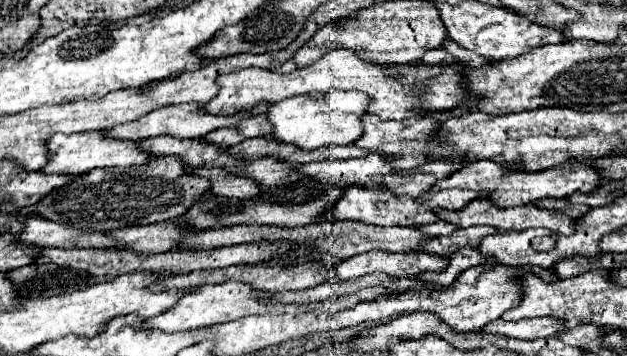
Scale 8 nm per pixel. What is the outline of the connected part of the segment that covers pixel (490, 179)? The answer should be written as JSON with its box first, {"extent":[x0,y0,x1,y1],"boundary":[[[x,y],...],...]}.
{"extent":[431,161,601,207],"boundary":[[[475,161],[475,163],[465,165],[461,171],[449,175],[447,179],[435,183],[431,187],[431,191],[451,189],[451,187],[487,191],[487,199],[491,203],[495,203],[499,207],[515,207],[515,205],[529,205],[537,199],[561,199],[575,191],[589,193],[589,191],[597,189],[599,181],[601,181],[601,175],[585,163],[563,163],[563,167],[551,167],[551,169],[543,169],[543,171],[535,171],[535,173],[525,173],[525,171],[517,171],[517,169],[505,169],[493,161]]]}

